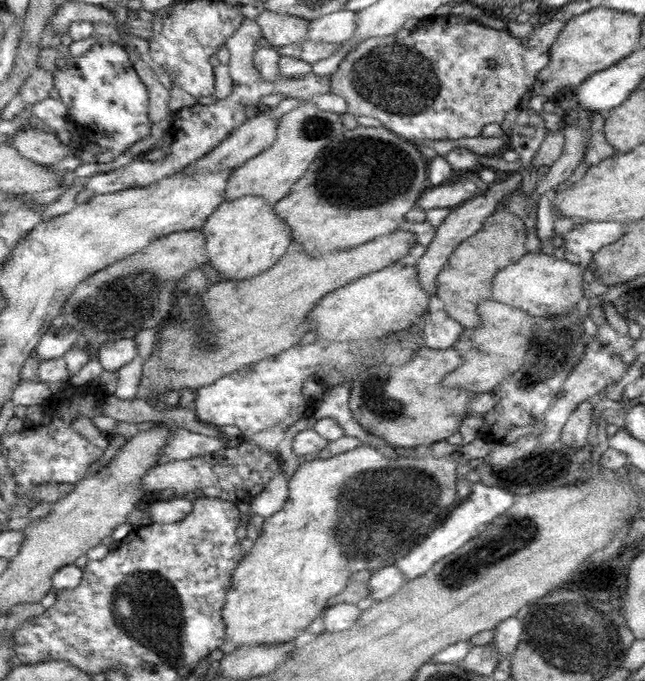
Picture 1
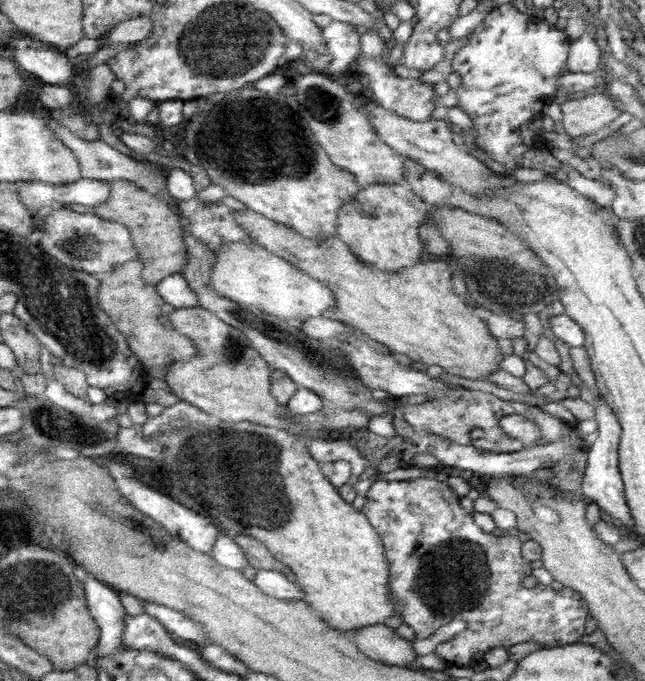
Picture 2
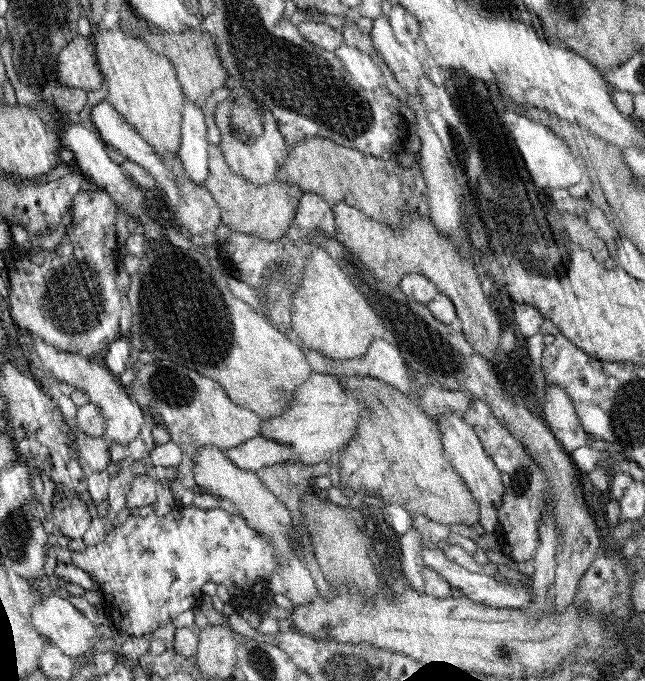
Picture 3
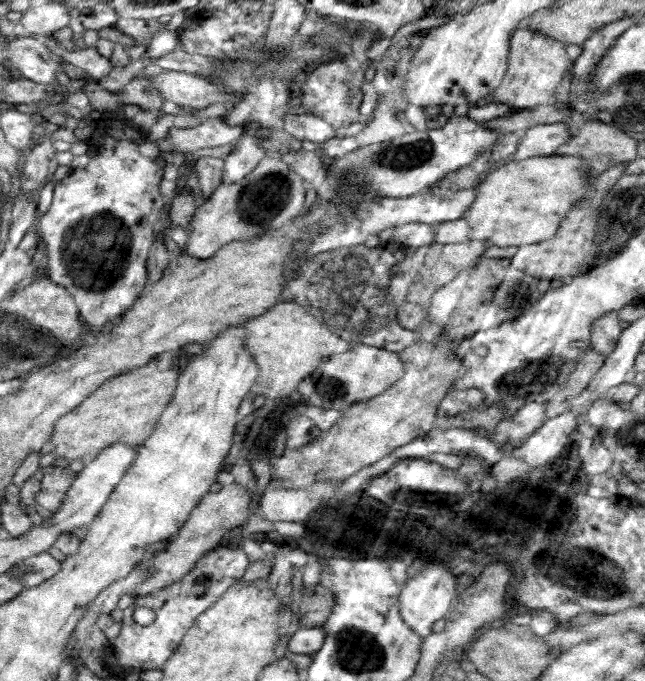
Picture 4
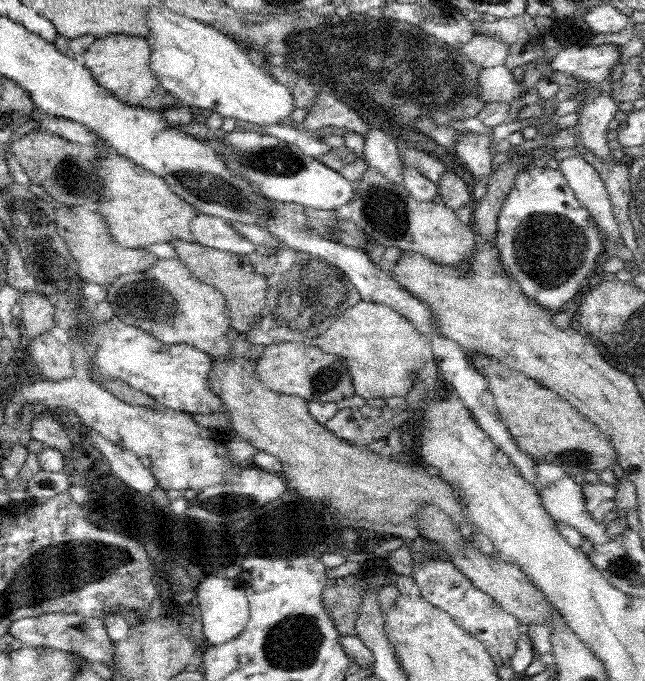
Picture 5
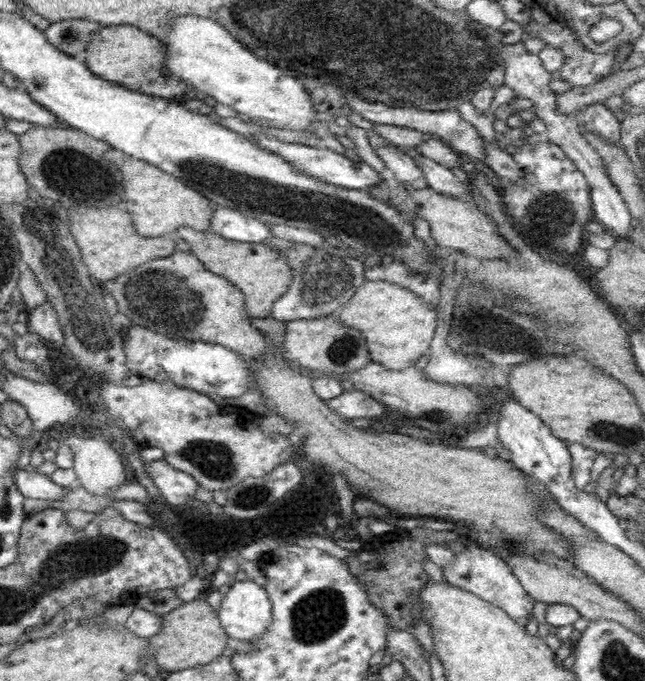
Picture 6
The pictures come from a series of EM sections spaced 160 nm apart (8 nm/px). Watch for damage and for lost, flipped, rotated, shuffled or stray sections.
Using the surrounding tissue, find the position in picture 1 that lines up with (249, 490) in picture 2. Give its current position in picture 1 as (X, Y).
(355, 526)

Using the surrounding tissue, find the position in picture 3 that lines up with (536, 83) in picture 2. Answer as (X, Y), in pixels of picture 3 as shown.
(178, 593)

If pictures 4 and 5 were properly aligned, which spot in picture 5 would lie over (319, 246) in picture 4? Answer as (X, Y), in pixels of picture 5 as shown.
(325, 246)

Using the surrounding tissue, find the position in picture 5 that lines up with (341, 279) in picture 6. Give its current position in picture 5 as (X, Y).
(339, 299)

